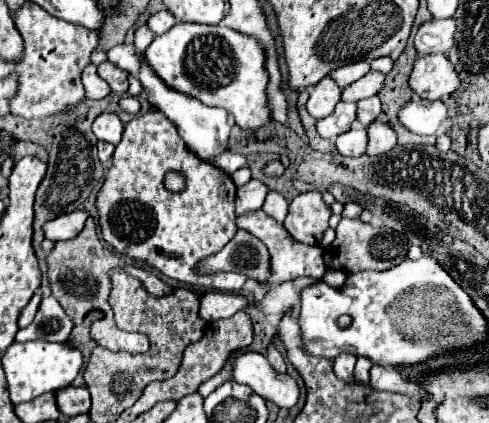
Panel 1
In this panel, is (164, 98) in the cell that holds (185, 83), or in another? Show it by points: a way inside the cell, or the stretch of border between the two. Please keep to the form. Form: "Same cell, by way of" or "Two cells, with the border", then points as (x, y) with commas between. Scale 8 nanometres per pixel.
Two cells, with the border (144, 61), (147, 61), (153, 72), (171, 90), (192, 96), (205, 106), (226, 110), (234, 126)

